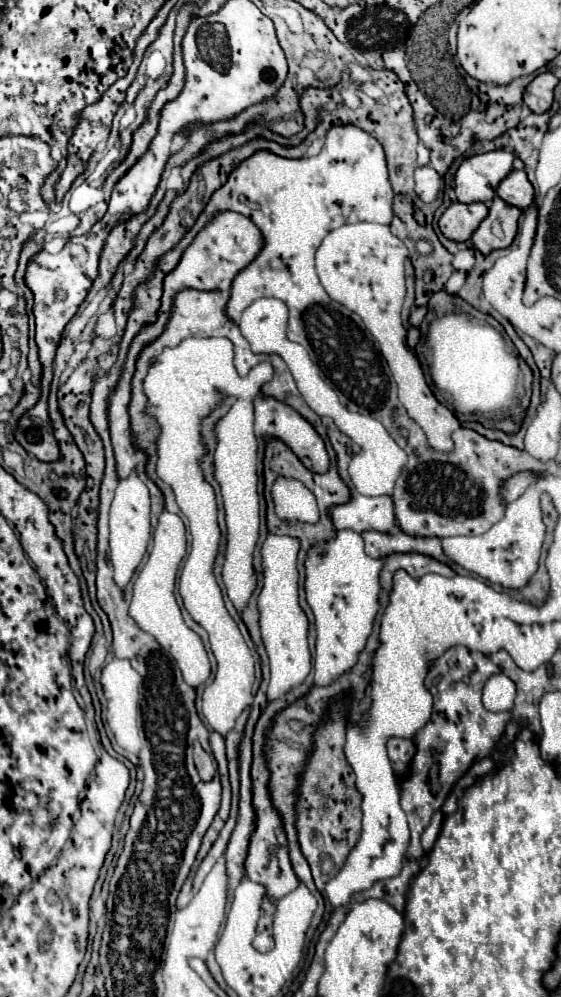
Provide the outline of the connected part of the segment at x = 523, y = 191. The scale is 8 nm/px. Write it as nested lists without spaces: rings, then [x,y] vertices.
[[[512,170],[498,186],[498,196],[510,204],[516,206],[520,210],[526,210],[532,200],[534,200],[534,188],[530,184],[530,180],[526,178],[524,170]]]

